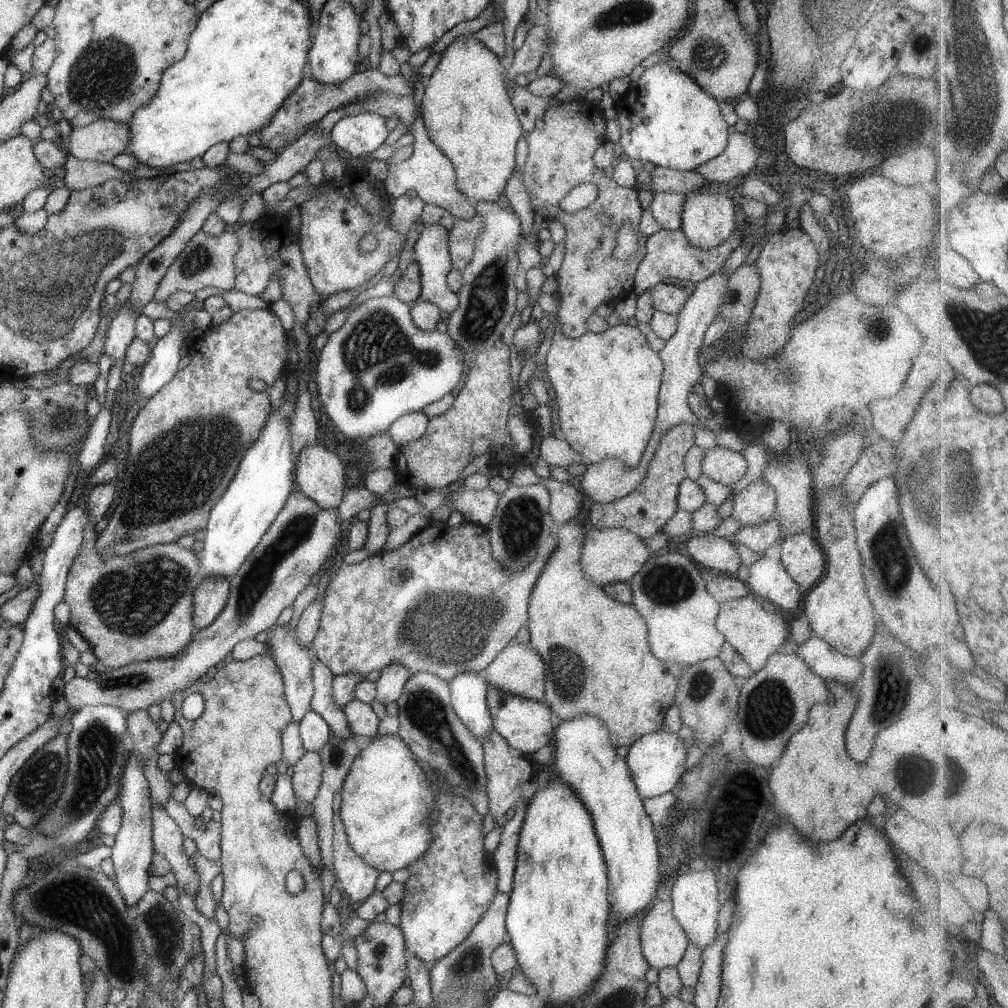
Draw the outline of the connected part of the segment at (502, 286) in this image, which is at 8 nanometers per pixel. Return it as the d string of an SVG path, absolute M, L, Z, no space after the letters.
M487 201L473 202L475 213L483 218L482 231L477 236L471 260L462 268L462 283L456 292L458 300L453 312L444 316L449 338L463 352L477 354L493 347L493 342L501 339L503 328L509 324L510 317L515 311L515 295L518 293L513 285L513 276L518 270L516 242L520 236L519 217L497 203Z

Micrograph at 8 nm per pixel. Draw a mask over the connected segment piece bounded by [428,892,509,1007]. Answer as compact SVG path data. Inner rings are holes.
M497 892L471 932L453 950L429 965L431 1006L455 1006L462 993L481 993L496 986L496 973L490 963L490 956L493 950L507 939L504 918L508 900L508 894Z

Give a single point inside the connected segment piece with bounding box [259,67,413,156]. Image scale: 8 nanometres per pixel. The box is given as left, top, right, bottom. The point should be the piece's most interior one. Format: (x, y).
(310, 100)

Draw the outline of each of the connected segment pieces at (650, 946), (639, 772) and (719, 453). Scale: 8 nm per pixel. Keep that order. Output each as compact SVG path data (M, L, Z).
M662 894L654 901L653 906L644 914L640 920L640 951L648 966L660 971L665 967L675 967L681 960L689 944L687 935L684 934L680 924L676 922L672 913L672 900L669 896Z
M662 729L644 734L630 744L624 759L642 800L671 791L685 771L686 752L677 733L665 732Z
M719 446L705 450L700 463L703 476L723 486L733 486L745 474L748 466L741 452L736 453Z

